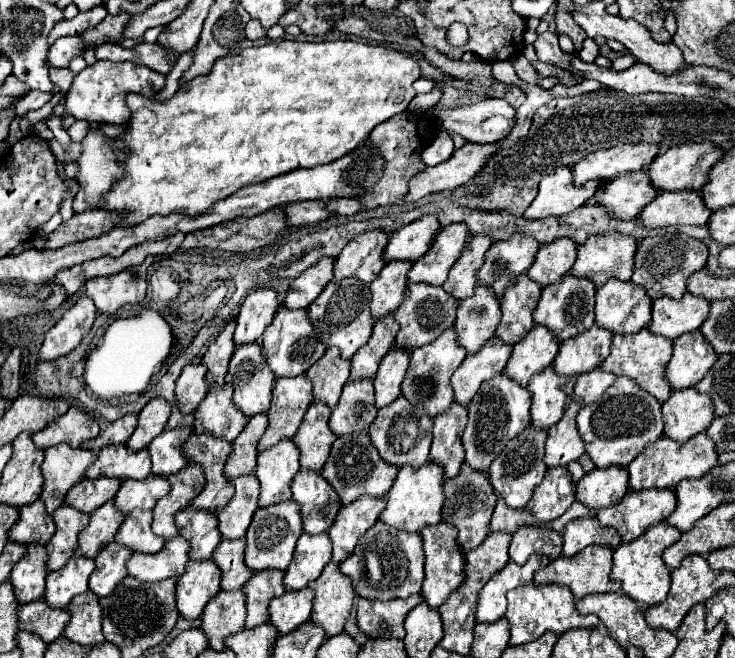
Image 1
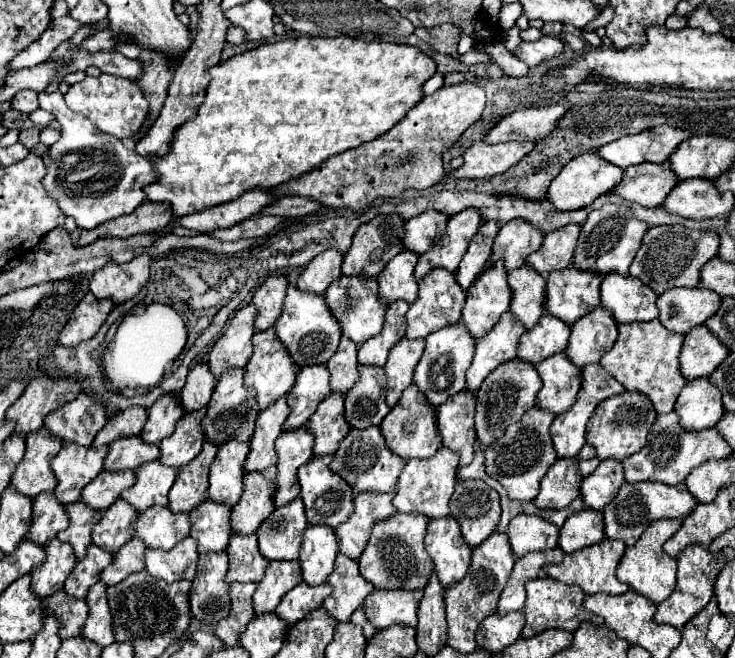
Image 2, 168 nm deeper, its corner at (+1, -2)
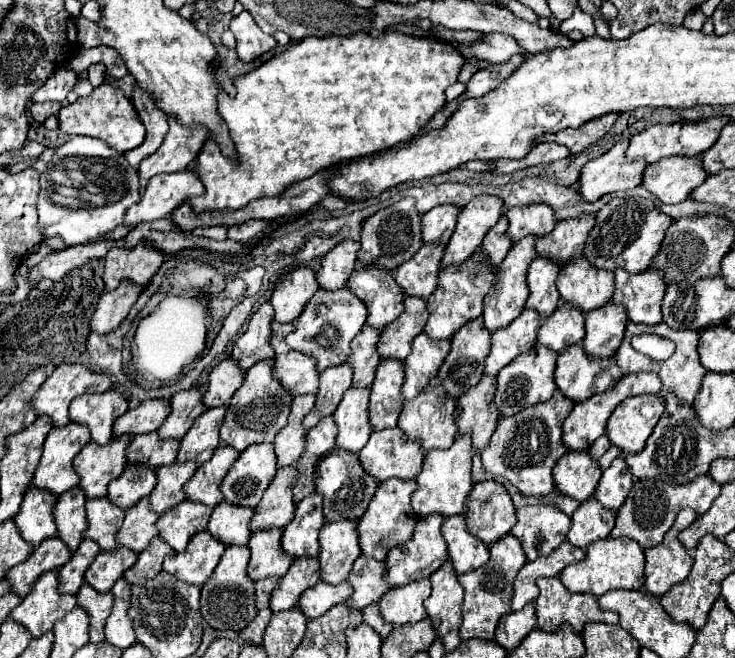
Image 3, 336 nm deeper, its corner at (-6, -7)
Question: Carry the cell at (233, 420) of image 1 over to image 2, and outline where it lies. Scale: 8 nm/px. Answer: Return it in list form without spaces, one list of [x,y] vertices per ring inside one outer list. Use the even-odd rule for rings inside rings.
[[[242,368],[228,370],[228,374],[220,376],[218,380],[218,386],[208,404],[208,412],[202,418],[202,430],[206,438],[216,446],[228,442],[228,438],[238,442],[248,442],[254,434],[254,424],[258,414],[260,414],[260,408],[256,406],[256,394],[252,394],[252,390],[244,386],[244,370]]]

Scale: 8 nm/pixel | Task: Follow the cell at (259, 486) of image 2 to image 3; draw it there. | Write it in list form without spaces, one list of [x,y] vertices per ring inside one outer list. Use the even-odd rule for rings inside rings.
[[[281,467],[275,473],[275,479],[265,489],[259,505],[255,507],[251,519],[251,531],[263,529],[283,529],[293,519],[293,487],[297,483],[295,467]]]

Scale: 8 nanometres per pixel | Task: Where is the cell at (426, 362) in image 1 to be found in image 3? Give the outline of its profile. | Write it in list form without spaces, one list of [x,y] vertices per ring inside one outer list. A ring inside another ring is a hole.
[[[473,319],[471,323],[463,325],[453,337],[451,337],[451,351],[445,357],[443,365],[439,367],[439,381],[445,385],[447,395],[451,395],[453,399],[459,399],[461,395],[465,395],[473,385],[477,385],[483,377],[483,367],[485,367],[485,357],[489,355],[491,343],[489,343],[491,333],[481,327],[479,319]]]

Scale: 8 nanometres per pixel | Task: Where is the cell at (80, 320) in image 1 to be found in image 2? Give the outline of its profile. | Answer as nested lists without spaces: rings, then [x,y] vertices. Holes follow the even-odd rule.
[[[88,292],[80,304],[76,306],[72,318],[64,326],[60,334],[60,344],[62,346],[76,346],[88,338],[92,338],[100,326],[104,324],[106,316],[112,312],[114,302],[112,300],[98,300],[92,292]]]

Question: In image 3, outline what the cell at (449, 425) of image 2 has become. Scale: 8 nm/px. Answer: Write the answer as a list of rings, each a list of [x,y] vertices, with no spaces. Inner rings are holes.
[[[483,377],[475,387],[467,391],[467,395],[459,397],[455,423],[459,435],[471,435],[473,449],[477,453],[481,453],[489,443],[491,431],[495,431],[495,423],[499,419],[493,403],[495,387],[497,381],[493,377]]]

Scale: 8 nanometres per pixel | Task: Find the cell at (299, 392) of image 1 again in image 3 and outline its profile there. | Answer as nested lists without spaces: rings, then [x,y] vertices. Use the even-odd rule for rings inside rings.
[[[347,363],[337,365],[337,367],[327,367],[319,375],[319,391],[317,391],[317,401],[315,407],[305,415],[303,427],[311,429],[315,427],[323,417],[331,415],[339,401],[343,399],[345,391],[351,387],[351,367]]]

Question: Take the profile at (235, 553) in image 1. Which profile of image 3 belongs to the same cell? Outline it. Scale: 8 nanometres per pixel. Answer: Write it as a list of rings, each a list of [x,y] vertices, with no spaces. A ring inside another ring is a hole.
[[[279,529],[251,533],[247,543],[247,549],[251,551],[247,575],[253,581],[261,581],[267,577],[283,577],[287,573],[293,559],[287,559],[287,555],[279,553],[279,539]]]

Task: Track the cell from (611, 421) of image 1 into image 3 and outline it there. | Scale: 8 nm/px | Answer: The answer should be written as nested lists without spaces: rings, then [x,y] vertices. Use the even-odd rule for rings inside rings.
[[[637,395],[625,399],[607,421],[607,437],[611,445],[619,447],[625,455],[643,451],[645,441],[663,411],[665,403],[657,395]]]

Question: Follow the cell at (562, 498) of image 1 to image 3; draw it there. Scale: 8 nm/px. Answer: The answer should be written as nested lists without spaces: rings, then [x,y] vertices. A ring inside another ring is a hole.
[[[569,451],[559,459],[553,467],[555,487],[565,495],[579,503],[589,499],[599,483],[601,469],[595,459],[587,455],[587,451]]]

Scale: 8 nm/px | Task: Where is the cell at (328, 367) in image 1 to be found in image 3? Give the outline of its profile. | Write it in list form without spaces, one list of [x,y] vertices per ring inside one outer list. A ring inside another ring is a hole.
[[[365,325],[351,341],[351,355],[347,359],[353,369],[351,387],[371,387],[375,367],[379,365],[379,359],[375,359],[375,343],[379,341],[379,335],[381,333],[377,329]]]

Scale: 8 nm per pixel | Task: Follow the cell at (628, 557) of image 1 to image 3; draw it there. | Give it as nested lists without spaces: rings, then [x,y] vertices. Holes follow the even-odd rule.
[[[683,509],[671,531],[667,531],[665,539],[651,547],[645,549],[645,589],[655,595],[655,597],[663,597],[675,583],[681,583],[689,577],[691,565],[693,565],[693,557],[689,555],[689,551],[679,543],[677,535],[689,527],[695,521],[695,511],[691,509]]]

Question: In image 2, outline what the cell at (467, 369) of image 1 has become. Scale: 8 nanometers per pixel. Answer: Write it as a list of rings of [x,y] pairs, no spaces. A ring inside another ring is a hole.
[[[508,312],[500,322],[476,342],[474,360],[466,372],[466,390],[478,390],[484,378],[498,368],[502,362],[508,362],[518,356],[518,342],[524,334],[524,326]]]

